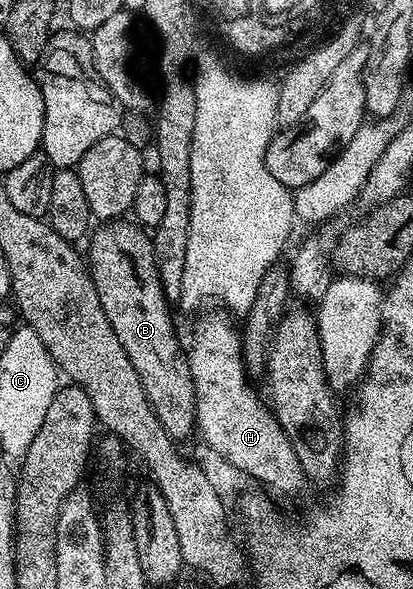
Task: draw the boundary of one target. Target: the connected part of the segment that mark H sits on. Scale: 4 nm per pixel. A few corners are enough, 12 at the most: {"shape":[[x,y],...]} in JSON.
{"shape":[[225,310],[188,347],[197,434],[292,493],[290,439],[250,384]]}

